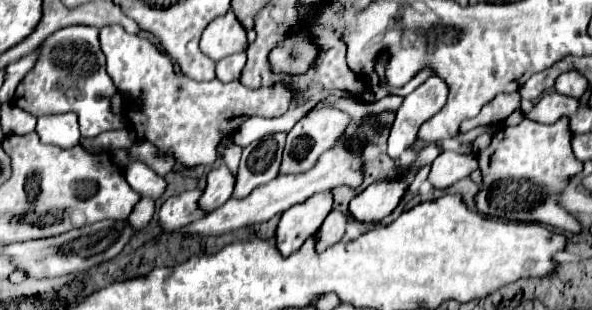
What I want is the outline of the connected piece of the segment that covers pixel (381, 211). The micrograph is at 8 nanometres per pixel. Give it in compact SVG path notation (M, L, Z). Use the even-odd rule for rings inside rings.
M379 180L367 186L349 202L349 212L357 222L375 224L389 216L405 194L405 184L399 180Z

